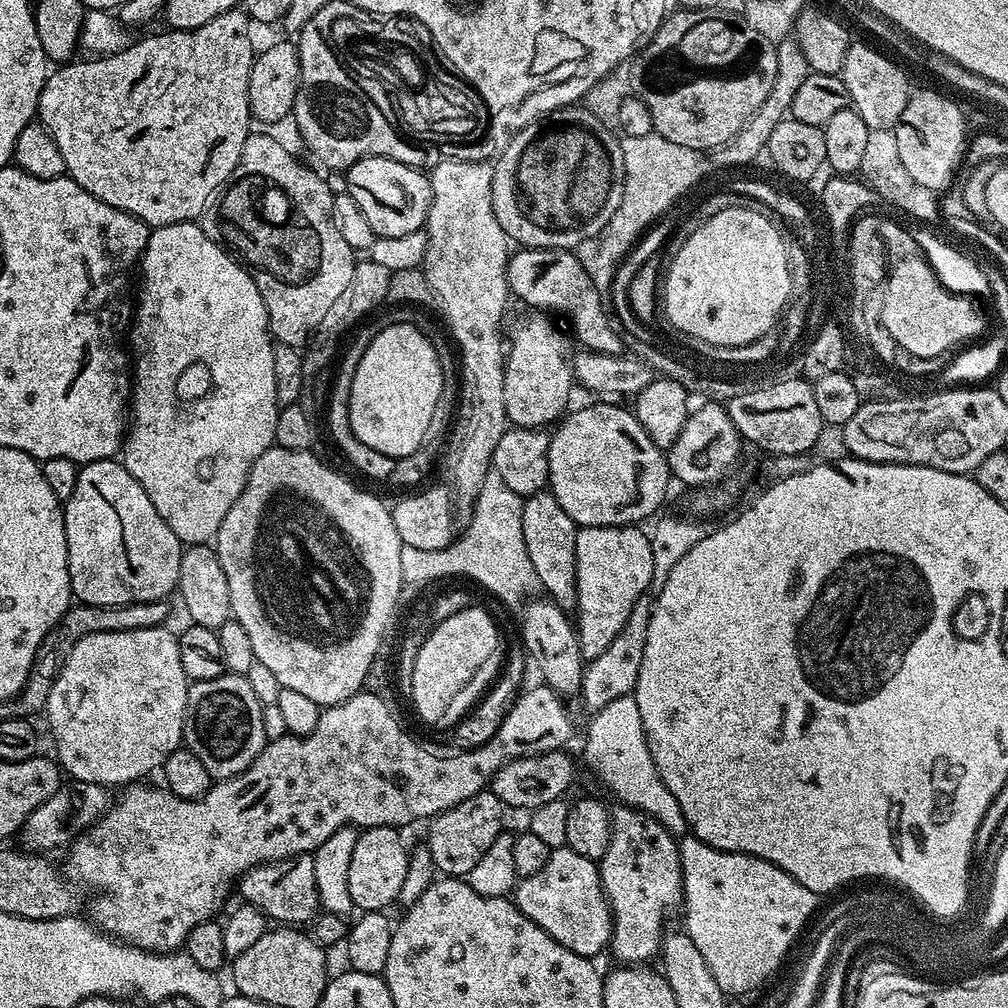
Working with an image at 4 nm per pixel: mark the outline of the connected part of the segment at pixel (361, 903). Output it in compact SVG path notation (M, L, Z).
M365 828L360 832L350 861L350 898L360 912L383 912L399 901L410 855L400 835L394 828Z

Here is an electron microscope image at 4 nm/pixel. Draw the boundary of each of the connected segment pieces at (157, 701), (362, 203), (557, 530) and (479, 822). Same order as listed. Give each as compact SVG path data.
M167 627L147 628L146 630L126 630L125 632L95 632L84 636L70 650L54 686L50 690L46 717L52 727L52 736L56 739L55 759L59 767L73 780L81 780L84 784L102 784L113 786L127 786L133 782L145 779L147 772L159 769L166 762L171 752L181 747L184 738L184 711L186 710L186 698L188 697L188 685L190 683L187 674L182 670L182 654L177 633L167 632Z
M371 156L347 169L346 176L352 200L376 236L402 238L402 234L425 227L432 201L432 181L421 169L394 162L385 156Z
M550 490L535 492L522 506L522 538L526 538L526 554L534 566L536 583L558 607L569 614L575 613L578 602L578 570L576 569L576 533L578 526L558 506L558 498Z
M485 790L474 794L474 798L466 798L466 802L458 802L458 806L431 817L427 825L426 847L432 856L435 871L448 878L467 877L468 872L474 870L478 858L490 850L490 842L500 836L504 812L506 813L506 806L502 801L491 790Z

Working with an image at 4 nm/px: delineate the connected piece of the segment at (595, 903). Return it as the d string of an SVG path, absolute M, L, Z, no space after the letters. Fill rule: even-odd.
M566 846L553 850L546 866L538 874L523 877L515 885L514 903L554 942L566 946L579 956L596 958L600 951L609 947L612 939L612 911L604 897L604 887L600 881L597 861L582 858Z

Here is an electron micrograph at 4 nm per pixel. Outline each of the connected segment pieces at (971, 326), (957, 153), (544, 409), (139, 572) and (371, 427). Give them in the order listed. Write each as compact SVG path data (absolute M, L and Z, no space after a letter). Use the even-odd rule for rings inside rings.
M916 256L891 265L882 289L880 323L891 342L925 361L943 352L952 352L955 344L964 346L975 341L984 328L984 316L967 295L944 288L928 261Z
M932 88L913 91L894 131L898 142L898 157L915 182L937 194L953 187L956 167L962 164L966 156L970 131L964 125L963 110L950 97Z
M540 310L528 315L532 316L521 318L512 336L512 345L509 343L506 348L502 402L506 402L509 425L544 428L555 425L569 411L568 399L574 389L574 348L568 345L569 337L556 329L551 315Z
M119 459L95 460L83 465L78 474L78 482L74 482L74 494L70 494L68 500L63 501L64 529L66 530L66 550L68 551L68 573L72 583L72 595L81 604L97 604L98 606L118 606L119 604L133 604L134 602L146 602L147 600L163 600L171 597L177 591L180 582L180 553L182 545L180 539L166 526L162 514L154 510L154 502L150 502L150 494L142 490L138 478L126 470L126 466Z
M392 323L381 330L378 338L366 346L348 395L348 424L358 442L366 442L378 454L393 458L414 454L422 446L444 385L436 348L416 327L415 323Z

